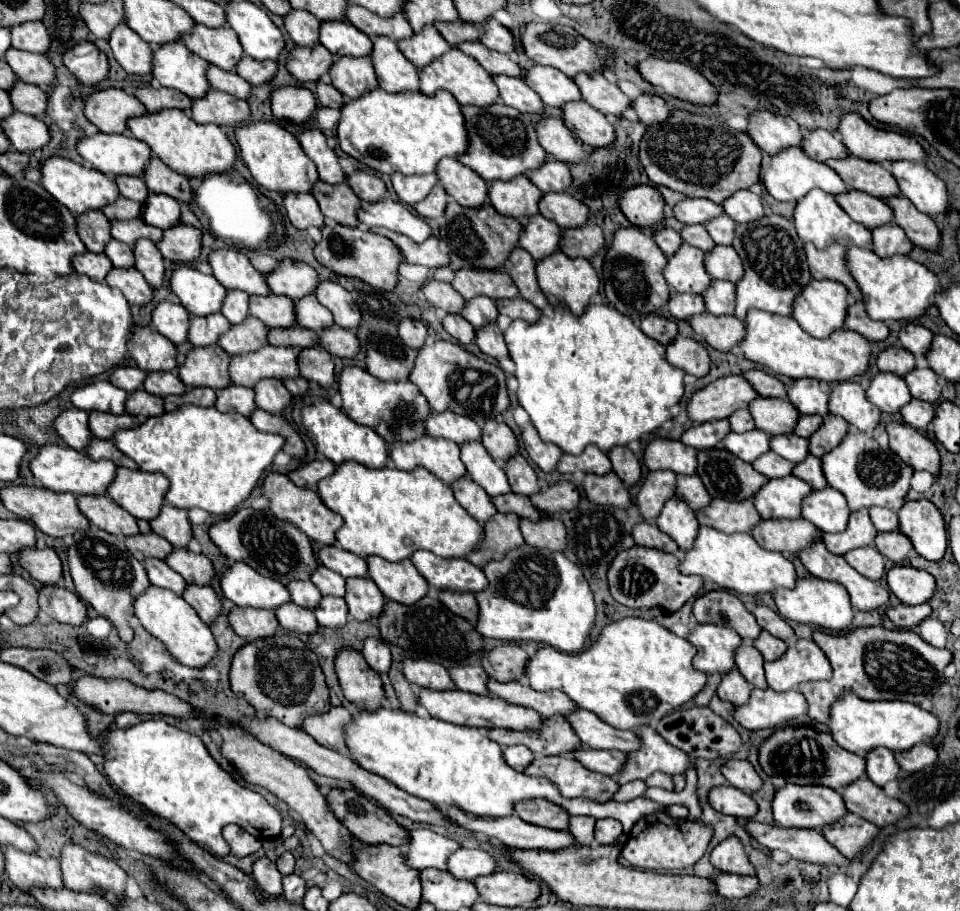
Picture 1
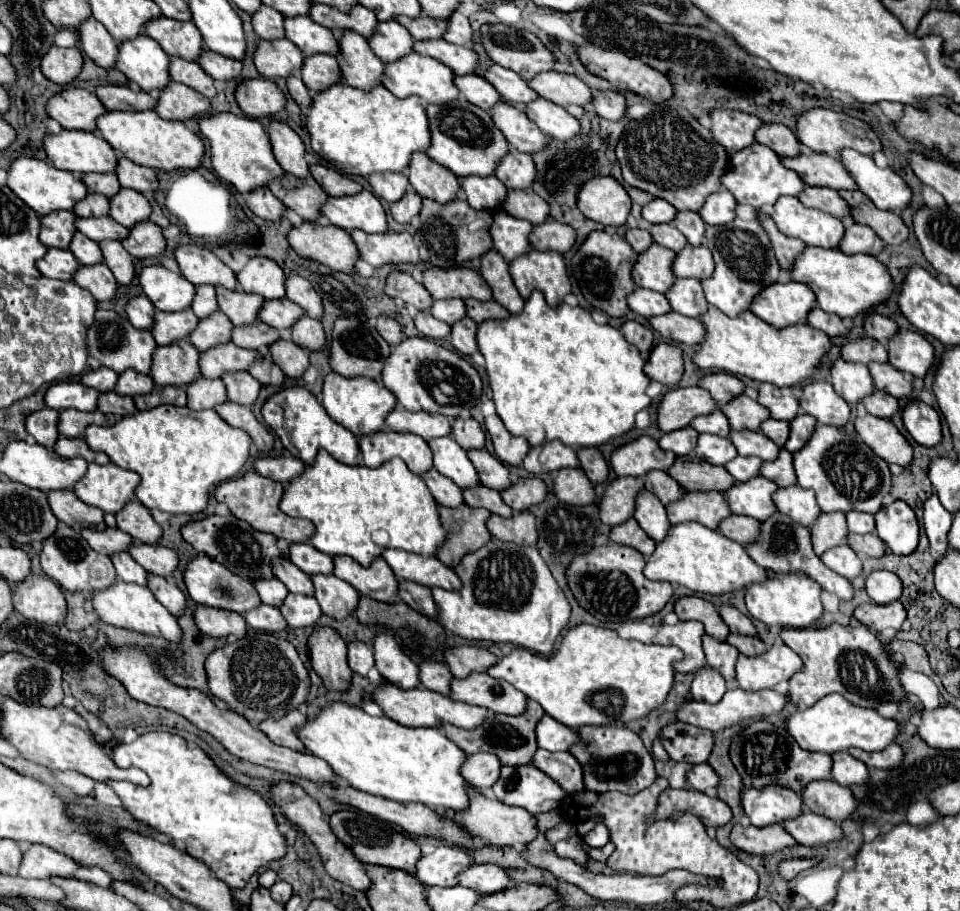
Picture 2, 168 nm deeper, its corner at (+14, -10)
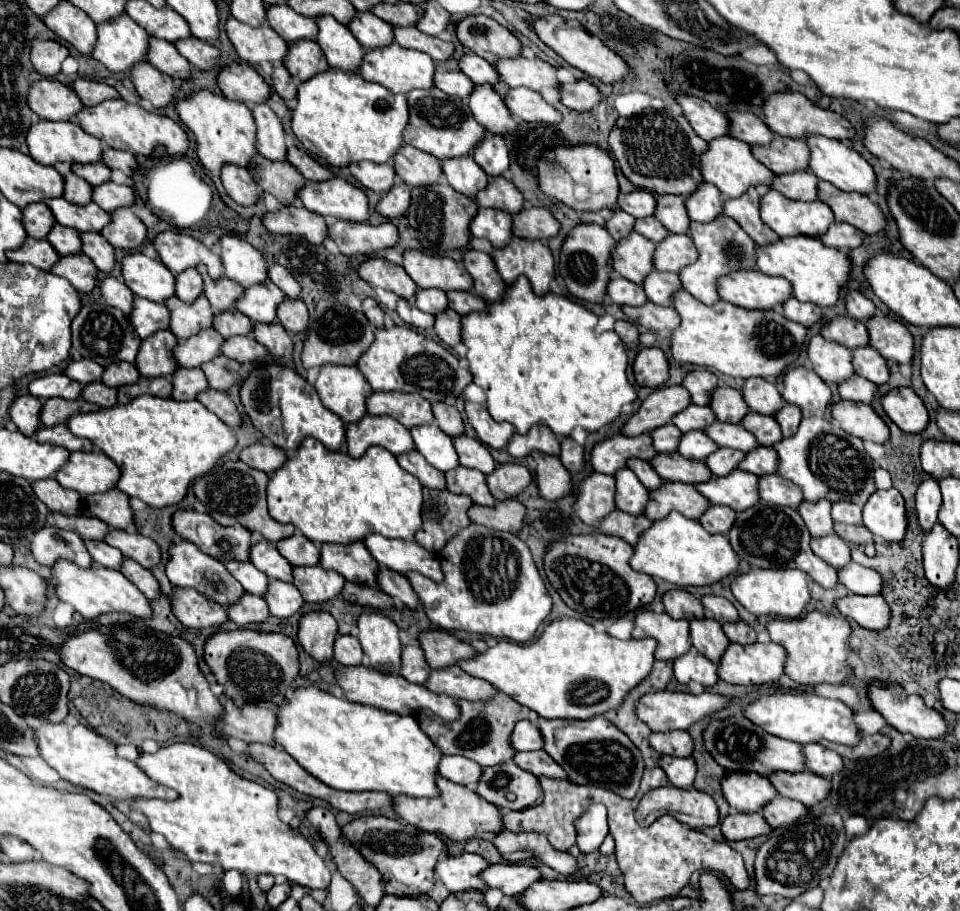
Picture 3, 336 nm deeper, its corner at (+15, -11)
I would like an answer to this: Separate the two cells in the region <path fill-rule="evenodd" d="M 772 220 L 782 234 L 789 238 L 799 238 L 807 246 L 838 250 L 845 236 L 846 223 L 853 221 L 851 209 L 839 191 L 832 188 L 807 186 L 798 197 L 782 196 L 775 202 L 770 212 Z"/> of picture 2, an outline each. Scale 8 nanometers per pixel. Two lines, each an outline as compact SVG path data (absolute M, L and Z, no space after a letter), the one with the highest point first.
M807 186L797 198L808 208L815 208L846 223L853 221L848 202L832 188Z
M797 197L778 198L770 215L782 234L799 238L807 246L838 250L845 236L846 222L804 206Z

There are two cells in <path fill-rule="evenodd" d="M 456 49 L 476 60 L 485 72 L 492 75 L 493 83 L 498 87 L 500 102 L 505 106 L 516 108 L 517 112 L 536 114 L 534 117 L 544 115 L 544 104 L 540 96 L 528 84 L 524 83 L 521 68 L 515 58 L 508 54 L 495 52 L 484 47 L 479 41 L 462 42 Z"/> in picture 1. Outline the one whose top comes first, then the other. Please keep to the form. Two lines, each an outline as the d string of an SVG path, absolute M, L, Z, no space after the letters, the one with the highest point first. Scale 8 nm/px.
M479 41L462 42L462 44L457 44L455 48L463 54L467 54L467 56L471 56L490 75L506 74L507 76L514 77L522 76L521 68L515 58L484 47L484 44L481 44Z
M493 74L493 83L498 87L500 102L505 106L516 108L517 112L536 114L534 117L544 115L544 104L540 96L528 84L523 77L507 76L506 74Z

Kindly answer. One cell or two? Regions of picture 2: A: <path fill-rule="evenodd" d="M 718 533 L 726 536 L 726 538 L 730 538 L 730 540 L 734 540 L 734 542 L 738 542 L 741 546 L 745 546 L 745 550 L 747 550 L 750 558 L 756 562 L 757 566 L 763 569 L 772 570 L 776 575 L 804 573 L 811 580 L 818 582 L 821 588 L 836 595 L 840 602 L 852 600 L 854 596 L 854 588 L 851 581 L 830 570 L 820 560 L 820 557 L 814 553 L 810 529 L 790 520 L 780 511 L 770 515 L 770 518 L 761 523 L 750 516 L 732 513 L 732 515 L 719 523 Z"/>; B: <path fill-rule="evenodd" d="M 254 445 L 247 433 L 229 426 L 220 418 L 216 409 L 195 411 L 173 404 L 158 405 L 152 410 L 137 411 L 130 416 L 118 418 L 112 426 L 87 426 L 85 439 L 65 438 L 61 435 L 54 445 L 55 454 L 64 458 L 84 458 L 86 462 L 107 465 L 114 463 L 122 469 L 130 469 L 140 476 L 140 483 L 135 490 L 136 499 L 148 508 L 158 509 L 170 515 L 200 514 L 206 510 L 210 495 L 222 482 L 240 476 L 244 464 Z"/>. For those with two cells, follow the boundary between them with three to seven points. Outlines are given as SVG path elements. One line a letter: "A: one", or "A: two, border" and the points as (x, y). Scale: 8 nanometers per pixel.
A: two, border (761, 523), (758, 538), (745, 546)
B: two, border (85, 439), (84, 441), (92, 449), (104, 452), (111, 462)

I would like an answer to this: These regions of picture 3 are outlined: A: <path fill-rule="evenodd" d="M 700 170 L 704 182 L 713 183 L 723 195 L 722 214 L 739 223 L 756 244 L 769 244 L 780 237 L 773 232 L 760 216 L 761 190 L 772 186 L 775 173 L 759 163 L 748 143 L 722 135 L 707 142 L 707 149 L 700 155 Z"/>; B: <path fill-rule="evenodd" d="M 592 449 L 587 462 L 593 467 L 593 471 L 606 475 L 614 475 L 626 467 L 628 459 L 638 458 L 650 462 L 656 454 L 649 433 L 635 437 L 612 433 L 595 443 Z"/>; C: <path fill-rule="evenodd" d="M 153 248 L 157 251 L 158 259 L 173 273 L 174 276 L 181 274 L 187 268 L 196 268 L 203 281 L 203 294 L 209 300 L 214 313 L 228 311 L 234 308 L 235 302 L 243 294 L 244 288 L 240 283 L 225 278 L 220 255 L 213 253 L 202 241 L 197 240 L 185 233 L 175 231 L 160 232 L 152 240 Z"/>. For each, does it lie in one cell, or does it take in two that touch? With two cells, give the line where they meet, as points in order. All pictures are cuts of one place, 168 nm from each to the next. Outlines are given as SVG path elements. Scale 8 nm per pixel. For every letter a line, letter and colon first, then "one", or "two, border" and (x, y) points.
A: two, border (761, 189), (751, 185), (742, 194), (724, 199)
B: one
C: two, border (195, 267), (198, 264), (203, 265), (213, 278), (223, 276)

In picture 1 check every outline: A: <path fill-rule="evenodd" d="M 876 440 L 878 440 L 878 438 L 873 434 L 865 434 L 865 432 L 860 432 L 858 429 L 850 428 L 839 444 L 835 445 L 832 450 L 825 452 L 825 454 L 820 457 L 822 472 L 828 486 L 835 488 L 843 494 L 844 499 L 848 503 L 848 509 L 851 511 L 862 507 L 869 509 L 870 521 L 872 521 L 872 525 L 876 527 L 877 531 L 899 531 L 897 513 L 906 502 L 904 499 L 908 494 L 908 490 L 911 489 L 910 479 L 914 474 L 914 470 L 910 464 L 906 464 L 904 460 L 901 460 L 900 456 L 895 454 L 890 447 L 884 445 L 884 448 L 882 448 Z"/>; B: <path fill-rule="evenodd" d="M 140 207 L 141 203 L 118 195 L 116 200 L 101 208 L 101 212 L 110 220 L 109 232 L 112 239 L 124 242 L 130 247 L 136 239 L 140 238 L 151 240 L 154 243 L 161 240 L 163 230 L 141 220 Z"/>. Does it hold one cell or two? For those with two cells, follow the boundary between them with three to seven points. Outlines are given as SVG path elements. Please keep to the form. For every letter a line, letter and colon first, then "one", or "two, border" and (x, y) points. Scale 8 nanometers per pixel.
A: two, border (869, 509), (873, 505), (877, 505), (888, 507), (896, 513)
B: two, border (139, 217), (124, 219), (110, 220)

